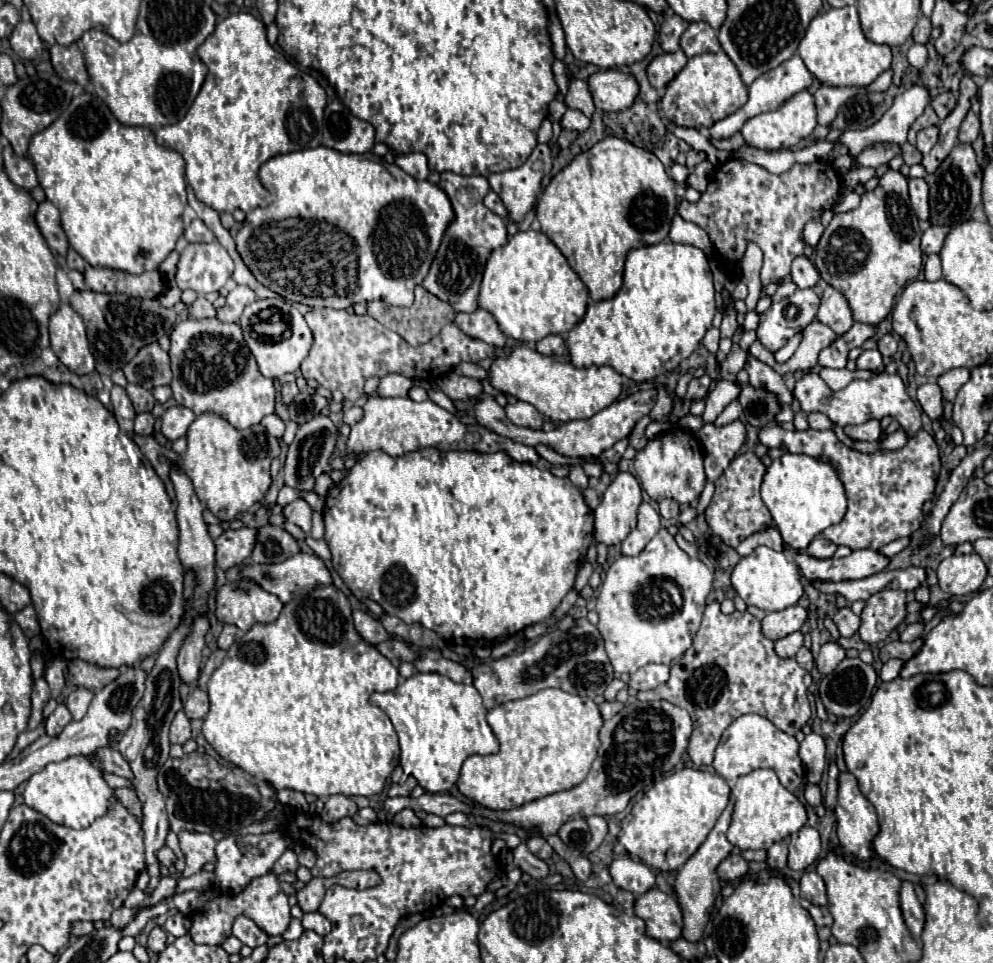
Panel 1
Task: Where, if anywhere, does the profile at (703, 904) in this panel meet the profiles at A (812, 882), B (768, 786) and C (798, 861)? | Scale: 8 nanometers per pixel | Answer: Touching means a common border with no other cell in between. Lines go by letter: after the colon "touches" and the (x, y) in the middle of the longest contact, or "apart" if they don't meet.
A: apart
B: touches (731, 821)
C: apart

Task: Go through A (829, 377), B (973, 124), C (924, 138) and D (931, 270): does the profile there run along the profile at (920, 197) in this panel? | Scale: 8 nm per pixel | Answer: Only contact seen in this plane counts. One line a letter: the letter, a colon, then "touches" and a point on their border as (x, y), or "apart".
A: apart
B: apart
C: apart
D: apart

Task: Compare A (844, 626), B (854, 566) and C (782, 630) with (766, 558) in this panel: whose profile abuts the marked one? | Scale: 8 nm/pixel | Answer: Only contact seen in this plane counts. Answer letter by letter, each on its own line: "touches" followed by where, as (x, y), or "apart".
A: apart
B: touches (794, 561)
C: touches (784, 608)

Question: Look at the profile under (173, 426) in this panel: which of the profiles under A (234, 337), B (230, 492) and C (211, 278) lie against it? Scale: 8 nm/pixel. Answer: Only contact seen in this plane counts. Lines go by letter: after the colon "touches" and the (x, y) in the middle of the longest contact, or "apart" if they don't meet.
A: touches (188, 409)
B: touches (189, 426)
C: apart

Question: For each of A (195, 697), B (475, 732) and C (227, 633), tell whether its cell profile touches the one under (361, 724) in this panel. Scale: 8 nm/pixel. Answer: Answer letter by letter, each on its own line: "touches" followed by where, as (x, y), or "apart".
A: touches (209, 703)
B: touches (387, 715)
C: touches (232, 644)

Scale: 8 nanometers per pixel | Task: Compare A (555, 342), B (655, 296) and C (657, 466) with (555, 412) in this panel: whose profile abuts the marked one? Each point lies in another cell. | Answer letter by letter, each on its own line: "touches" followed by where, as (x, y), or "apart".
A: touches (548, 354)
B: touches (596, 364)
C: apart

